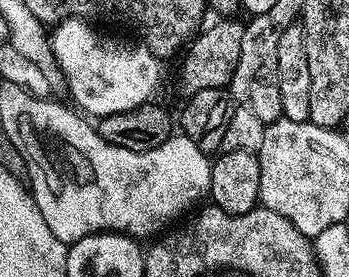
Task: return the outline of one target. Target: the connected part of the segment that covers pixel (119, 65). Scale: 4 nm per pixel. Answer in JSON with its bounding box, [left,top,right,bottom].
[50,18,161,118]

